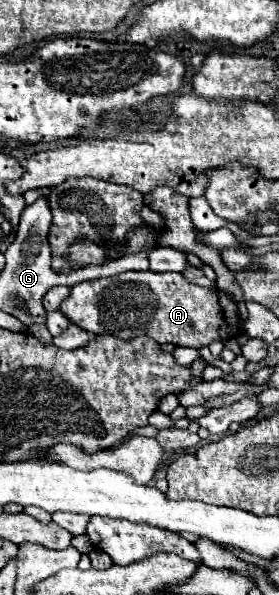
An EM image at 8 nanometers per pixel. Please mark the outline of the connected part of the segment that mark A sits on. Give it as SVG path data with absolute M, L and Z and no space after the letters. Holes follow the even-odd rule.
M125 271L107 279L83 281L71 287L71 295L61 303L61 313L81 329L95 335L115 335L133 339L147 335L157 343L175 343L179 347L201 349L211 341L233 339L241 333L237 319L237 303L219 289L205 289L189 283L181 273ZM101 297L103 297L103 329L101 329Z

